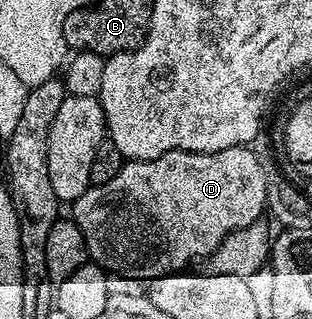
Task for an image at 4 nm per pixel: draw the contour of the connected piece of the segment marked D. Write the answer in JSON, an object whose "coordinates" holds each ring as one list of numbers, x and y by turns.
{"coordinates":[[245,145,223,149,222,151,212,151,211,153,203,153,202,151,168,151,166,155,160,155,157,159,129,161,121,168,121,172,118,175,111,177,111,181,107,181,98,187,90,185,79,198,72,200,71,207,73,207,73,212,71,212,71,218,74,223,79,225,79,229,83,233,85,244,89,250,89,259,110,272,122,271,125,275,134,275,137,279,145,279,144,281,152,281,170,273,181,273,188,268,185,266,192,259,208,260,227,235,238,228,249,227,262,218,261,214,266,214,269,201,269,179,266,175,267,167,261,163,264,163,262,156,257,155,254,150]]}

